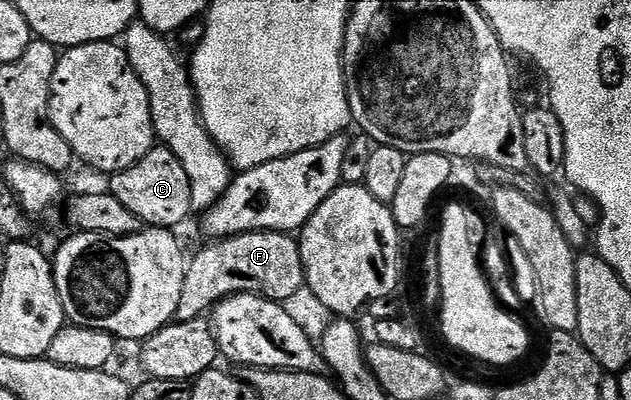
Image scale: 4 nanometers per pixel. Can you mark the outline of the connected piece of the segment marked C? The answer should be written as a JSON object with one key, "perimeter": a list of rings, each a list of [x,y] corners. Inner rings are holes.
{"perimeter":[[[166,146],[152,147],[142,161],[130,165],[130,169],[115,172],[111,179],[110,193],[148,227],[176,229],[179,223],[187,221],[188,215],[193,214],[190,177],[186,177],[182,161],[178,161],[178,157],[174,157],[172,150]]]}

